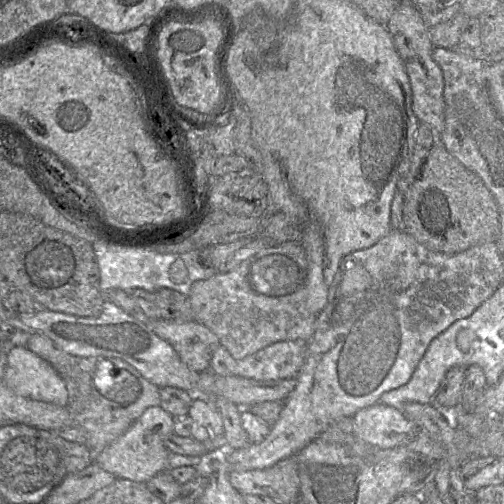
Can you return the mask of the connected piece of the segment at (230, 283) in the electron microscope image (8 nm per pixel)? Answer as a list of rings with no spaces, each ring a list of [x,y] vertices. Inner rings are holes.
[[[301,242],[259,251],[226,273],[195,282],[189,297],[194,320],[208,327],[235,360],[280,341],[311,339],[317,316],[306,308],[309,265]]]

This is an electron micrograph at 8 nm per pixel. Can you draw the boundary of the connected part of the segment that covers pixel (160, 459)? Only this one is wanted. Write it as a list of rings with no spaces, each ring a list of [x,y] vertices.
[[[160,405],[149,407],[121,436],[102,450],[96,462],[116,478],[146,483],[152,477],[170,470],[170,450],[165,441],[174,433],[174,424],[174,417]]]

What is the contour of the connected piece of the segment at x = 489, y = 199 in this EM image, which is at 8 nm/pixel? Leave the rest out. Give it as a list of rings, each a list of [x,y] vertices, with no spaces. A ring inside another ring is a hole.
[[[439,140],[403,196],[403,231],[428,249],[456,254],[498,239],[500,215],[494,197],[481,178],[452,156]]]

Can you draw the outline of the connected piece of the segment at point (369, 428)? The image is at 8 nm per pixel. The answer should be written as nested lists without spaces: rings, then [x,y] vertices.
[[[380,401],[358,410],[352,419],[354,435],[381,449],[406,443],[419,431],[399,409]]]

